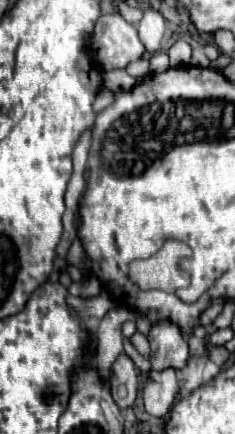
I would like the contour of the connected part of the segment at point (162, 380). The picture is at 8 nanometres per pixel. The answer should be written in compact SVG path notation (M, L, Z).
M151 369L143 391L147 413L153 417L165 417L171 411L177 393L179 393L179 381L173 369L165 369L165 371Z

